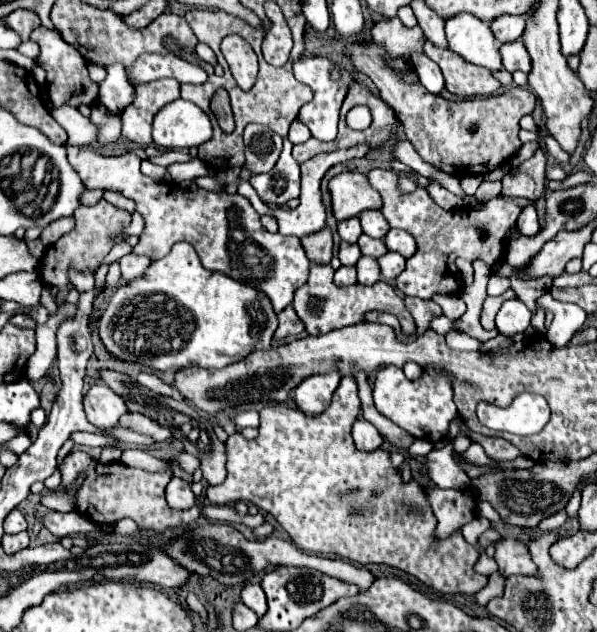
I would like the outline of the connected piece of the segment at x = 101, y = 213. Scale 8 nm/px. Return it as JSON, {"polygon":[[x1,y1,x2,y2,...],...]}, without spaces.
{"polygon":[[100,201,94,207,78,207,78,211,74,211,74,219,76,219,76,227,64,235,62,239,58,239,54,245,48,247,46,255,40,259,40,277,46,285,52,287,60,287,58,293,58,305,62,305,62,297,70,291,70,283,68,283,68,269,76,267,76,269,92,269,96,265,100,265,100,261,108,255,108,251,112,249,112,241,120,229,128,227,130,223,130,213,116,209,114,205,110,205,108,201]]}

